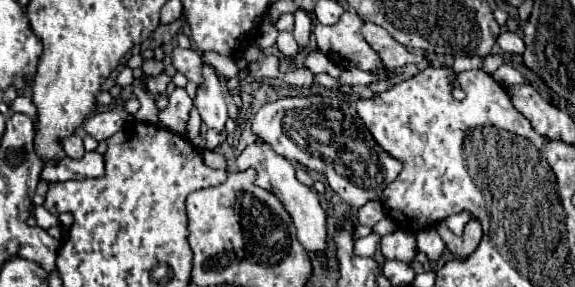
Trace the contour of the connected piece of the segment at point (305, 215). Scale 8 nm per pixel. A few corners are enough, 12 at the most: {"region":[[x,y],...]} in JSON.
{"region":[[266,142],[246,146],[238,170],[272,192],[294,220],[300,244],[326,244],[318,194]]}

